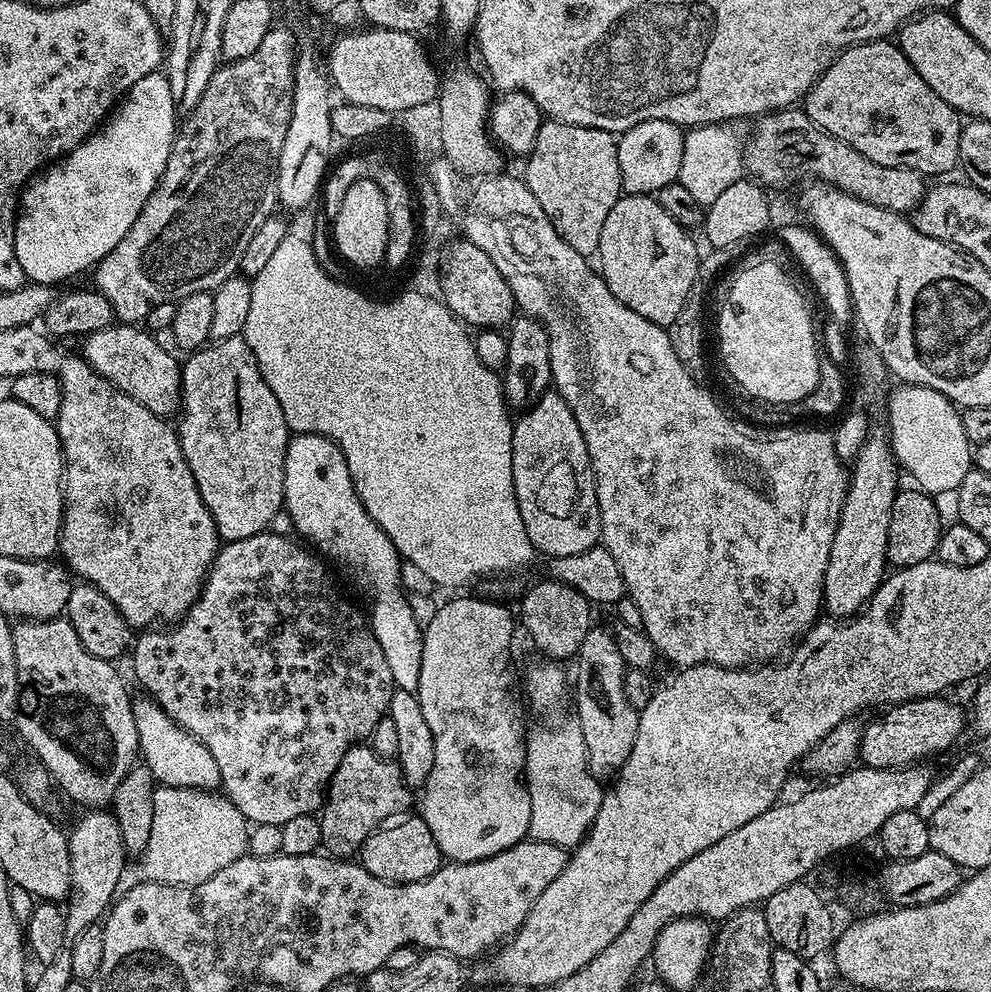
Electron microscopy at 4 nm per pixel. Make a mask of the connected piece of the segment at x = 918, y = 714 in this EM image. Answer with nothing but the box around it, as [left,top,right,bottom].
[859,696,966,768]

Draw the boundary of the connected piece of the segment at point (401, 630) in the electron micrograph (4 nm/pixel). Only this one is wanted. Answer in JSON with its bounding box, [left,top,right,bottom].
[283,434,424,693]

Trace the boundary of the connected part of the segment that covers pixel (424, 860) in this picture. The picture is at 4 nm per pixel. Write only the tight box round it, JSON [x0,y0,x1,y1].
[358,814,442,884]

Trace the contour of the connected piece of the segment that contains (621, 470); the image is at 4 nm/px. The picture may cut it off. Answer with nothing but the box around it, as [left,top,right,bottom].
[463,174,850,669]

